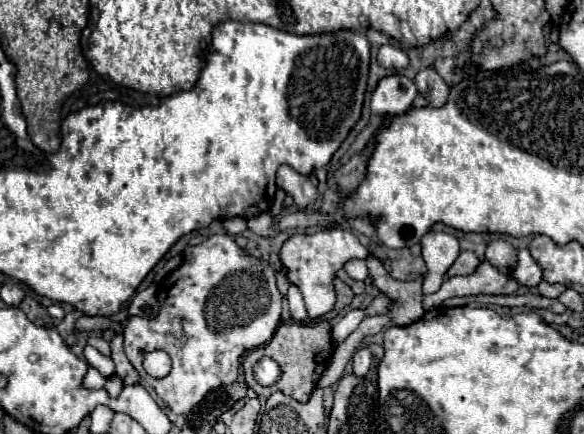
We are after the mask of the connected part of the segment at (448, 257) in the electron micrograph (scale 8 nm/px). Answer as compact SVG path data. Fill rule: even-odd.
M429 231L421 239L421 250L428 271L423 293L435 293L445 281L445 273L459 257L459 241L449 233Z

